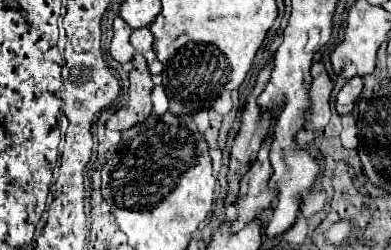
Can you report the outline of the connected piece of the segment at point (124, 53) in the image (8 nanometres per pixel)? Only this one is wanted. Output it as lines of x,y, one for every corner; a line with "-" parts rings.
115,17
115,21
113,21
113,41
111,41
111,47
109,47
109,51
111,51
111,57
117,61
117,63
121,63
121,65
125,65
125,63
129,63
131,61
131,57
133,57
133,47
131,47
131,43
129,43
129,35
131,35
131,27
127,27
127,23
123,23
123,19
119,19
119,17

